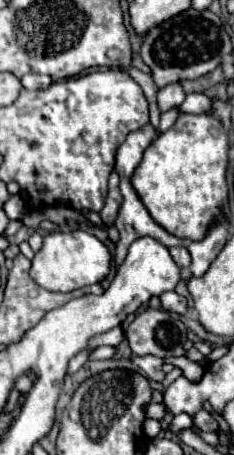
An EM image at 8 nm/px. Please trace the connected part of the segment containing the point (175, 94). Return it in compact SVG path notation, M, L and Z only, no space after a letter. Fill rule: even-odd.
M167 84L167 86L159 88L159 92L157 92L159 112L167 112L171 108L179 108L183 100L185 100L185 92L183 92L181 84Z

